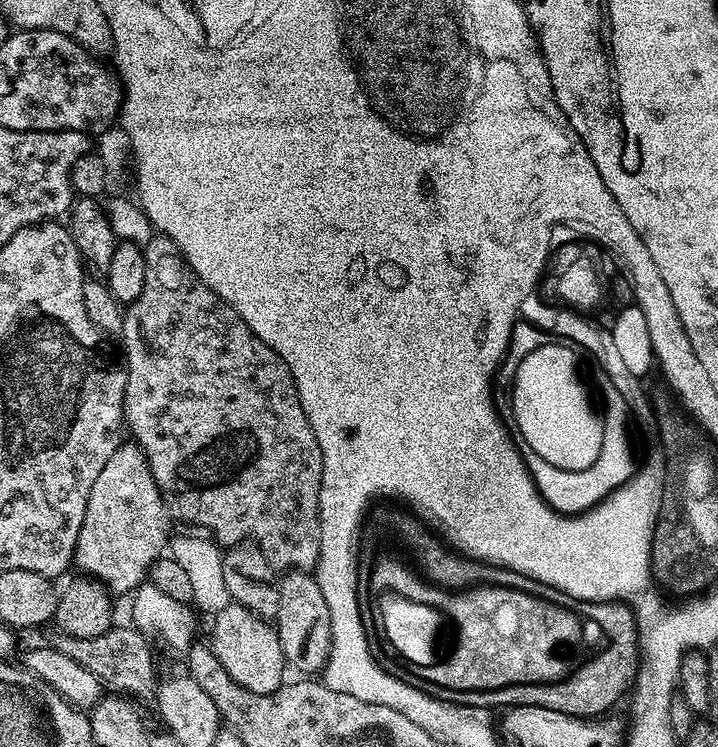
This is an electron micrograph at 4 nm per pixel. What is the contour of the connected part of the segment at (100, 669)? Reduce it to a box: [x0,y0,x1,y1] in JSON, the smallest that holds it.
[46,626,158,698]

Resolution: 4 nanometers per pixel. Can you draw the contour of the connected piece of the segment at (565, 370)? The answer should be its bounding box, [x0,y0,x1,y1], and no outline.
[498,322,604,470]

